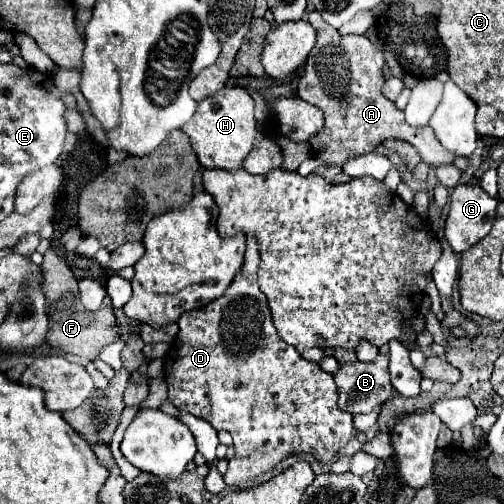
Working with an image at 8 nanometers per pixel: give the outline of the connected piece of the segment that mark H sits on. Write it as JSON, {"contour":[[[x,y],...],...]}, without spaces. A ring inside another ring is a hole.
{"contour":[[[222,88],[218,94],[202,100],[192,120],[182,126],[182,130],[190,136],[192,148],[204,168],[224,168],[236,172],[242,168],[244,158],[254,146],[258,124],[254,118],[254,100],[244,88]]]}

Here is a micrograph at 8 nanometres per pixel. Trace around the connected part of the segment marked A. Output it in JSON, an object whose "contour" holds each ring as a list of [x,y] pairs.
{"contour":[[[318,10],[308,14],[308,22],[316,30],[316,46],[312,48],[312,54],[308,54],[304,74],[298,84],[298,96],[324,112],[324,130],[308,140],[324,164],[342,166],[346,158],[368,154],[390,138],[410,142],[420,152],[420,158],[430,166],[454,162],[456,156],[442,148],[430,126],[410,126],[404,120],[404,112],[380,92],[384,84],[384,54],[366,36],[338,34],[336,28],[324,22]]]}

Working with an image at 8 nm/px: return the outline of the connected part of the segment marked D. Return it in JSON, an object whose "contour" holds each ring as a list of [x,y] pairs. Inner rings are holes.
{"contour":[[[248,236],[246,260],[232,286],[228,286],[222,298],[204,306],[204,310],[190,310],[180,316],[180,332],[164,358],[164,376],[170,402],[178,410],[204,418],[216,430],[228,430],[232,434],[236,454],[230,460],[224,480],[228,486],[236,488],[242,488],[256,476],[270,472],[292,454],[312,454],[320,464],[330,464],[338,450],[344,448],[354,436],[352,414],[338,408],[338,394],[332,374],[324,372],[314,362],[302,360],[302,356],[278,336],[266,296],[260,292],[256,282],[258,264],[258,244],[252,236]]]}

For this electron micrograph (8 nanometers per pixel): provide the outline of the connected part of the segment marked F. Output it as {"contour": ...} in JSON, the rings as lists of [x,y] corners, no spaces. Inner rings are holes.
{"contour":[[[48,248],[42,262],[42,276],[44,276],[44,296],[48,302],[48,318],[50,318],[50,332],[48,332],[48,344],[52,348],[58,348],[66,354],[76,354],[88,360],[96,360],[100,350],[120,338],[114,308],[110,302],[106,302],[100,310],[88,312],[84,310],[78,294],[78,280],[68,268],[68,264],[52,250]]]}

